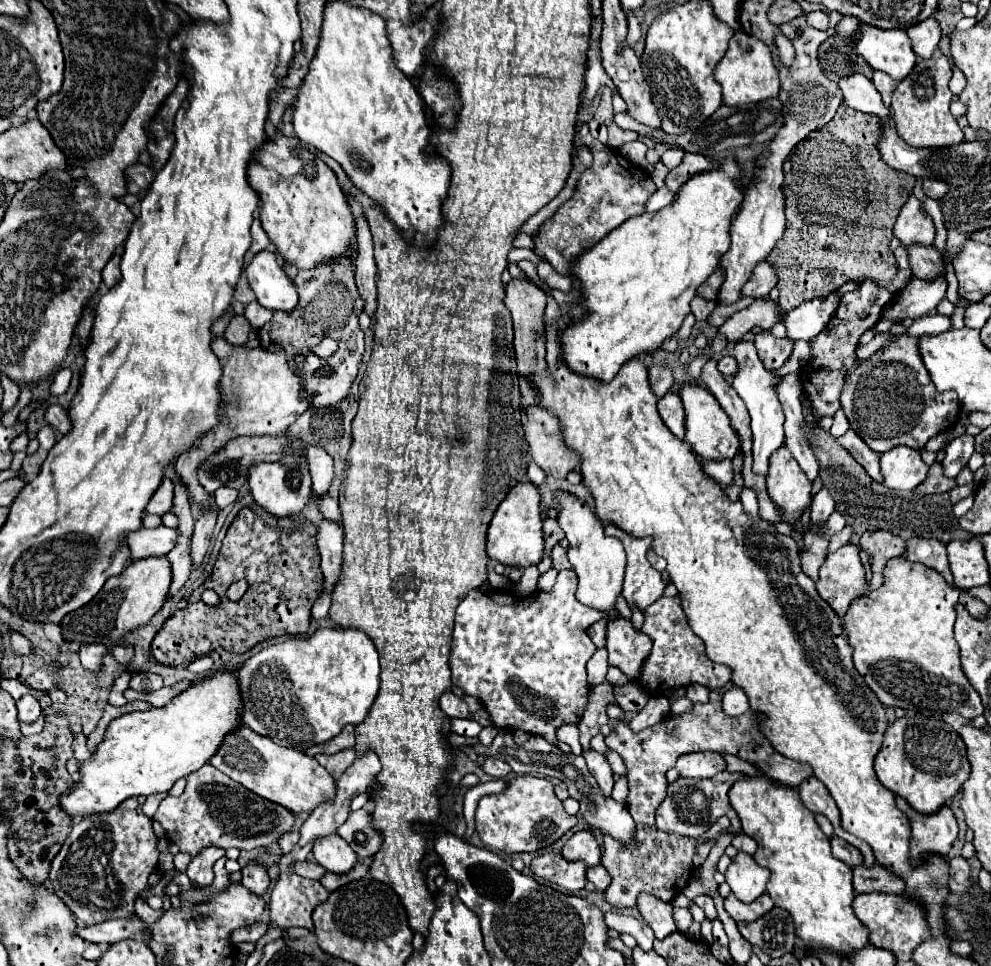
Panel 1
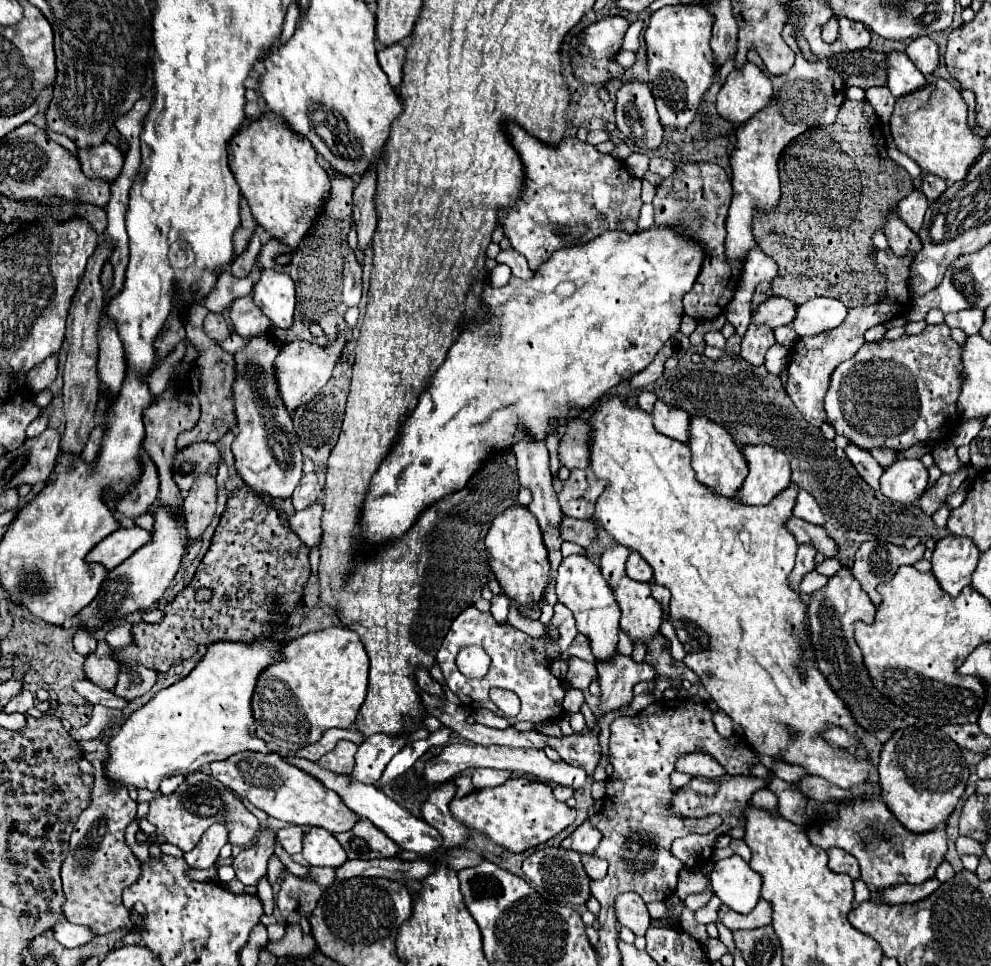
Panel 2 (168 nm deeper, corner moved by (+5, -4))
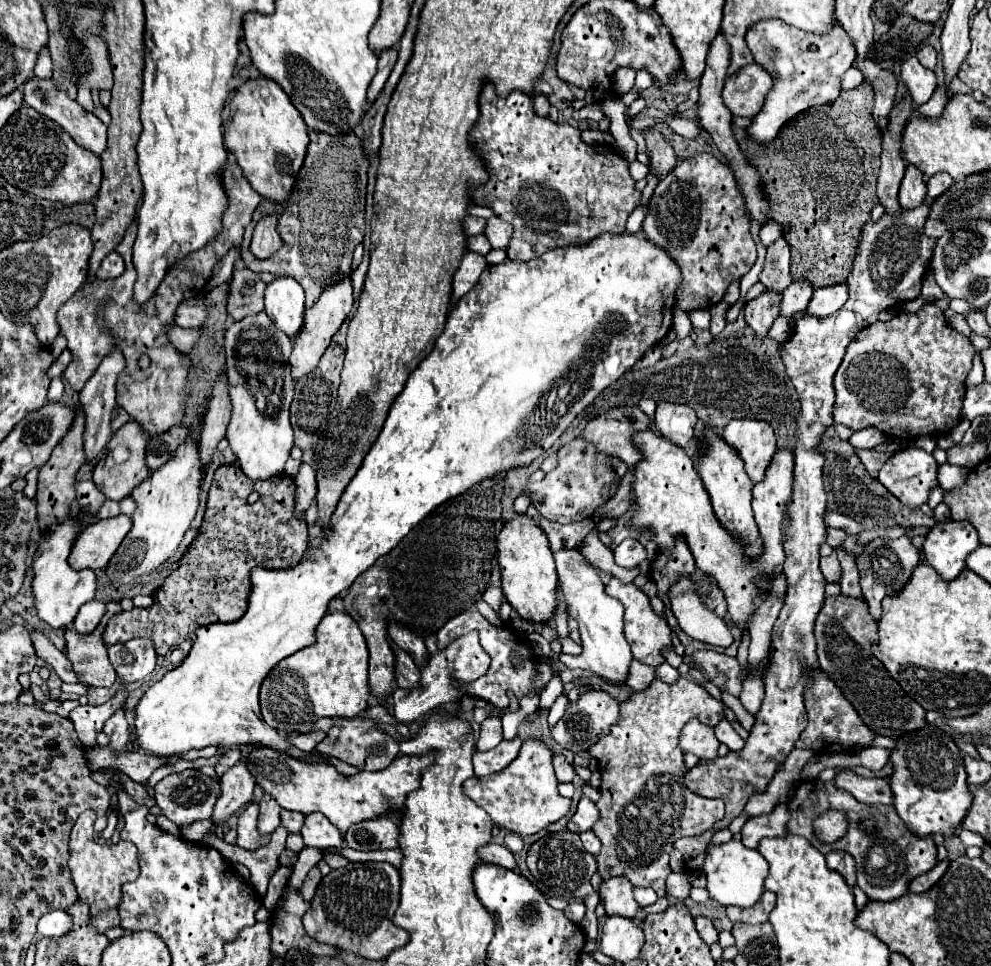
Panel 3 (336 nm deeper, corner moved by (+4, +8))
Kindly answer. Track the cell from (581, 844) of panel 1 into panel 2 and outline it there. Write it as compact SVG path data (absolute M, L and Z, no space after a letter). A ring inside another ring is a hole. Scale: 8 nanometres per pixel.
M585 821L567 839L561 841L561 847L563 849L573 849L573 851L577 851L581 855L585 855L585 853L591 855L597 849L599 841L601 841L599 829L595 829L589 821Z

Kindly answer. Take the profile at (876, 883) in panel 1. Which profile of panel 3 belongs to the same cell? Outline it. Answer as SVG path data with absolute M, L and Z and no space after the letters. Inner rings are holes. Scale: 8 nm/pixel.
M944 859L944 861L940 861L932 871L928 871L928 873L924 873L924 875L912 879L912 883L908 885L908 891L910 891L910 893L924 893L924 891L928 891L928 889L944 875L944 871L948 869L948 863L950 863L950 861Z

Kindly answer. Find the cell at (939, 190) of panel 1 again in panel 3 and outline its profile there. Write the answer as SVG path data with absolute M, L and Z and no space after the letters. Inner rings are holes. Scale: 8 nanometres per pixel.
M936 173L928 179L928 197L936 199L938 195L942 195L950 185L952 185L952 177L948 173Z

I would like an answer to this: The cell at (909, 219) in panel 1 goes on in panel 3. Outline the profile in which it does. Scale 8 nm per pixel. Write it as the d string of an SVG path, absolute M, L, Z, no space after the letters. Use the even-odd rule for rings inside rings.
M912 165L906 167L906 175L904 175L904 179L902 179L898 199L900 199L902 209L916 209L916 207L920 207L920 203L924 203L924 199L926 199L924 175L922 175L916 167L912 167Z

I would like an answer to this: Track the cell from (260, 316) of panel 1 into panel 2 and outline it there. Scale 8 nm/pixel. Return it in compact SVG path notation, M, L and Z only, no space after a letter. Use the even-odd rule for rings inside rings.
M251 295L235 299L229 307L229 317L233 323L233 331L245 339L259 335L271 327L271 321L253 303Z

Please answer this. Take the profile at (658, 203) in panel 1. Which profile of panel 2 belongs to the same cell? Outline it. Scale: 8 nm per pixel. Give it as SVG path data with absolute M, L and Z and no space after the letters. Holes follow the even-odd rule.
M643 205L639 221L637 221L637 231L645 231L651 227L653 227L653 205Z

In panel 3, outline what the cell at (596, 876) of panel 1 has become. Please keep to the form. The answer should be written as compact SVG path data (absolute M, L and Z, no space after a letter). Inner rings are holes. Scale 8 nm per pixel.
M582 833L580 835L580 839L582 839L582 845L584 845L584 849L586 851L590 851L590 855L598 855L600 853L600 847L602 847L602 843L600 843L600 839L594 835L594 833Z

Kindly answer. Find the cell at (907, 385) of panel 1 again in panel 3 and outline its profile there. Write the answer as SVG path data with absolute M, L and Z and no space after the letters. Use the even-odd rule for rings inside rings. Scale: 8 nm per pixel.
M924 305L924 321L914 313L900 313L890 321L876 321L862 329L848 345L848 351L834 375L836 403L834 421L850 427L852 431L876 427L890 439L914 439L920 435L946 435L960 419L962 399L966 393L964 381L972 369L974 345L944 319L942 309Z

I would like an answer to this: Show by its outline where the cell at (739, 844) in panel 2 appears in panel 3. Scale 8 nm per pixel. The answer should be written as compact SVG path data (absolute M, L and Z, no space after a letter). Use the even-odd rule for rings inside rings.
M780 803L770 815L752 817L744 823L744 827L740 831L742 843L750 849L756 849L764 837L784 835L786 823L788 823L788 807L786 807L786 803Z

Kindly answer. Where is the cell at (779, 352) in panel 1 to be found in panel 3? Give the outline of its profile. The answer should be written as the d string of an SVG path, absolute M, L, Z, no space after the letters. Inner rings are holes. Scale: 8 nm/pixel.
M766 291L758 299L748 301L744 307L746 323L748 327L752 327L758 339L766 337L778 315L780 315L780 293L776 291Z

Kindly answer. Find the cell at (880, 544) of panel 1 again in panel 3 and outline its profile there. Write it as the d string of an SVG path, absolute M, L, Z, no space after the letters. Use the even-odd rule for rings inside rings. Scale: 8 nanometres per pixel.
M904 535L900 539L886 539L886 537L878 537L874 541L870 541L864 551L856 557L856 565L860 571L860 587L862 587L862 595L870 607L870 613L874 619L880 619L880 603L886 595L894 595L896 591L900 591L906 581L910 579L912 569L920 563L918 551L912 545L912 537Z

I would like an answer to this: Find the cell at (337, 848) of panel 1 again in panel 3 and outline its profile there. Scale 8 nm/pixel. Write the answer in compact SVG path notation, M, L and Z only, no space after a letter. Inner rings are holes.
M322 813L306 815L304 827L302 827L302 837L304 837L306 847L318 847L318 849L344 847L344 839L342 839L340 831Z

